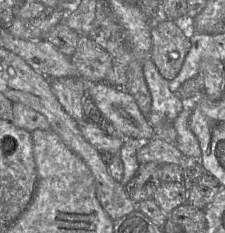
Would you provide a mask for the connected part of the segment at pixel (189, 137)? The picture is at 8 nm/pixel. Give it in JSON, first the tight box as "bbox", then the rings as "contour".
{"bbox":[173,98,201,159],"contour":[[[184,98],[182,99],[182,111],[173,121],[173,126],[177,132],[177,140],[175,145],[177,148],[190,159],[201,158],[201,148],[199,141],[195,134],[189,127],[189,120],[195,108],[196,99]]]}

